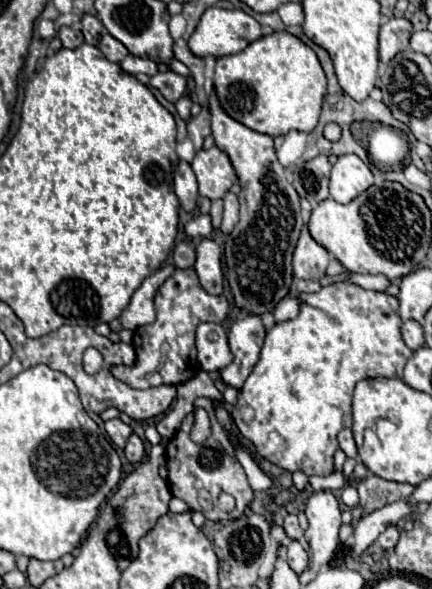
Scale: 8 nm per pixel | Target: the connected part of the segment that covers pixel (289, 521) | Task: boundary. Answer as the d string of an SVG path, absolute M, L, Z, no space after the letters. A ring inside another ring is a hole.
M286 515L284 517L284 531L286 531L286 535L290 537L290 539L302 539L304 537L304 533L302 533L302 529L300 529L300 525L298 525L298 517L296 515Z

